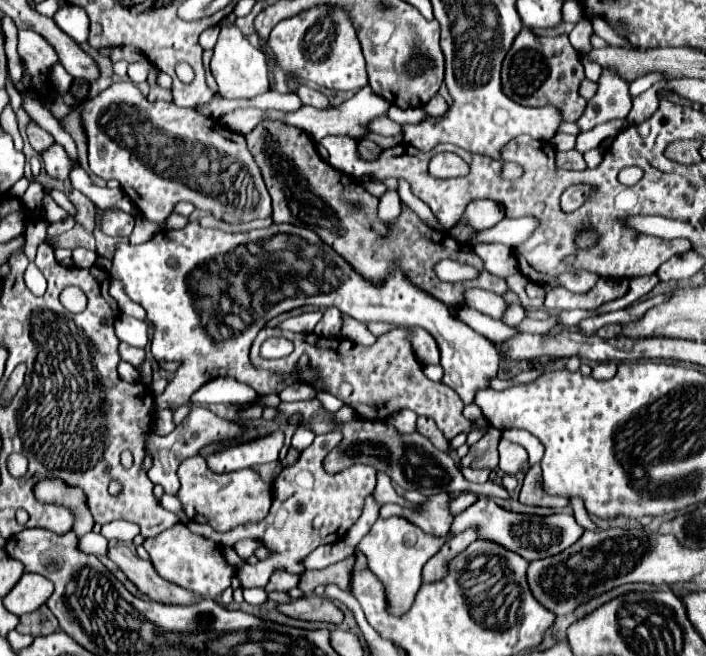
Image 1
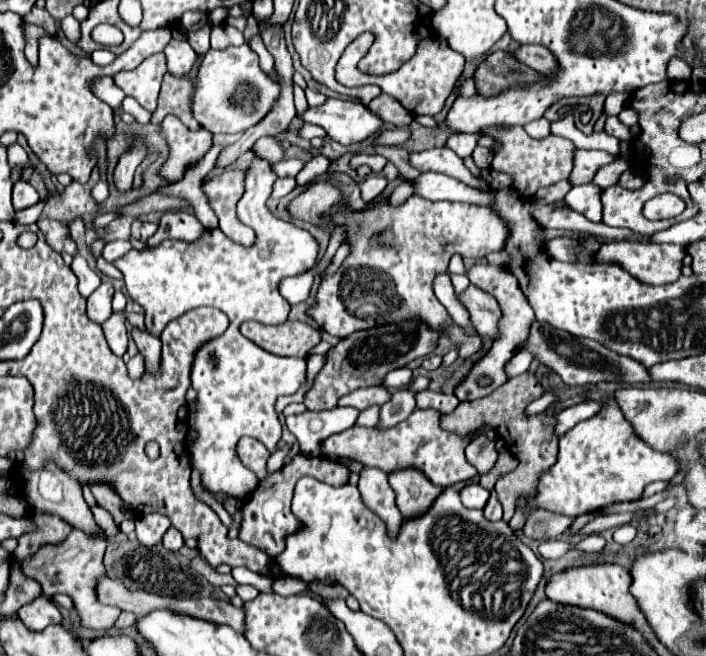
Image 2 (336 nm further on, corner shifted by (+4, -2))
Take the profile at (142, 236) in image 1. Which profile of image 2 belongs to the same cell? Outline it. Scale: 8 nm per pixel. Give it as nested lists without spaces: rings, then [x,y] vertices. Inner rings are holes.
[[[169,211],[161,217],[157,233],[149,239],[149,247],[161,245],[161,241],[167,241],[167,239],[193,243],[201,237],[201,233],[205,233],[205,227],[195,215],[185,213],[185,211]]]

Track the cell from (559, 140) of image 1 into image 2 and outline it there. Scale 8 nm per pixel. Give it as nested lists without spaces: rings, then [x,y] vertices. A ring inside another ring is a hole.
[[[543,117],[543,119],[537,119],[533,123],[527,123],[525,125],[525,131],[529,133],[529,137],[533,139],[545,139],[551,131],[549,131],[549,121]]]

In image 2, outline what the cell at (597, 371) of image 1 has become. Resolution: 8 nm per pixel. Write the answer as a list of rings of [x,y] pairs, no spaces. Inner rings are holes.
[[[609,401],[603,405],[603,411],[587,421],[577,423],[573,429],[569,429],[561,439],[559,439],[559,455],[555,465],[541,473],[535,495],[527,495],[527,497],[519,497],[517,499],[517,507],[515,507],[515,515],[509,521],[509,527],[513,531],[521,531],[529,511],[531,509],[547,509],[553,513],[563,513],[569,517],[579,517],[583,513],[593,513],[599,511],[611,503],[621,503],[621,501],[635,501],[641,497],[643,487],[647,483],[653,481],[669,481],[675,471],[679,469],[679,461],[673,459],[667,453],[657,453],[655,449],[651,449],[641,437],[637,437],[637,433],[633,431],[633,425],[623,417],[619,405],[615,401]]]

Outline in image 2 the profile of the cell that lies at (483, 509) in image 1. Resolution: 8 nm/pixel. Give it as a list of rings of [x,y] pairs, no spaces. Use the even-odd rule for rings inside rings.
[[[469,483],[461,489],[461,501],[469,509],[483,509],[489,499],[489,491],[479,483]]]

